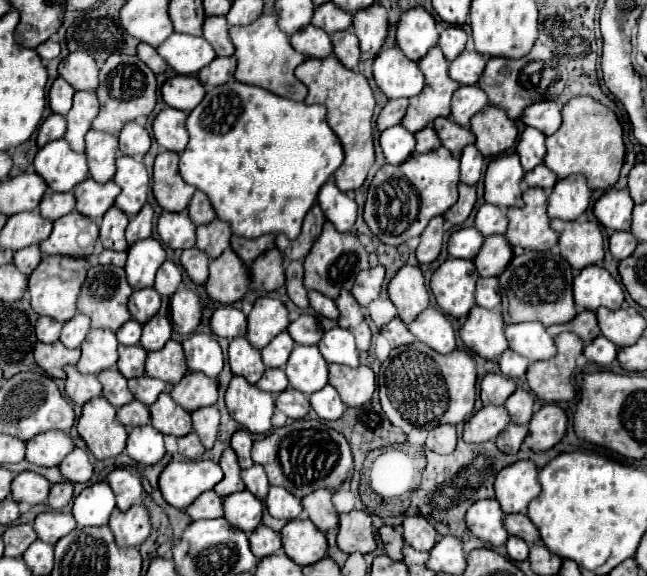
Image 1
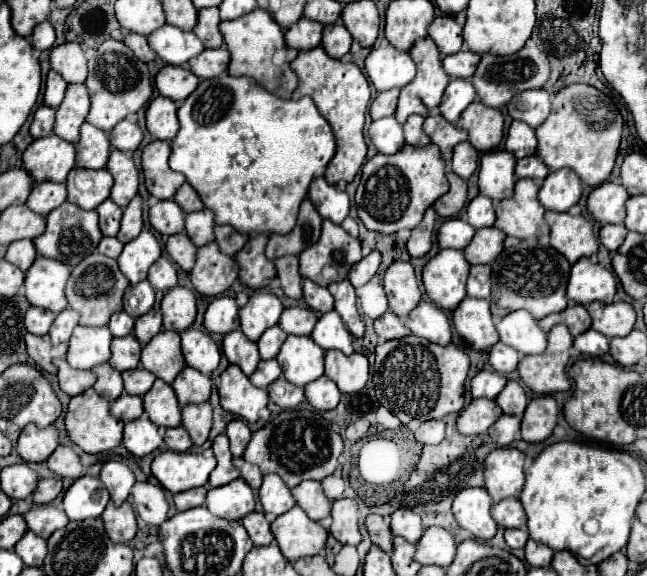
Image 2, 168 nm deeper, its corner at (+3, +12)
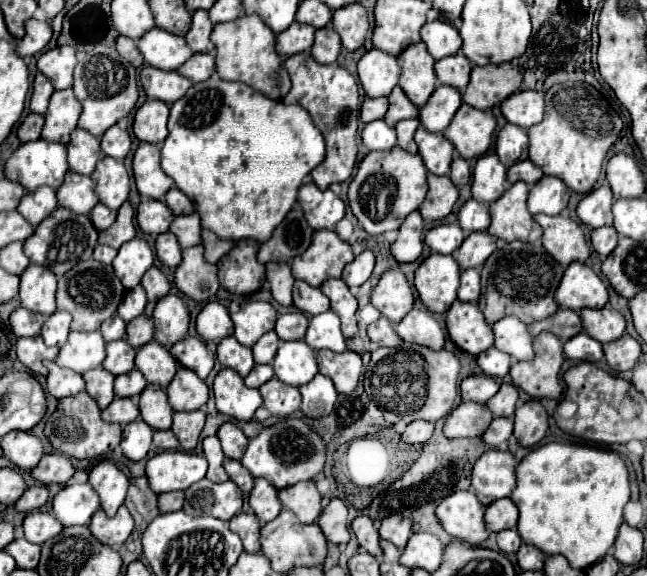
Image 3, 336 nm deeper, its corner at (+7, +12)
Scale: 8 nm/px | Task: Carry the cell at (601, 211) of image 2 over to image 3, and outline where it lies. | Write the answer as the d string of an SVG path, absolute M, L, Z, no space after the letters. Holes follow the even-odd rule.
M607 184L591 190L577 206L577 216L581 218L583 224L589 228L599 228L599 226L611 226L613 216L611 216L611 206L613 206L613 194Z

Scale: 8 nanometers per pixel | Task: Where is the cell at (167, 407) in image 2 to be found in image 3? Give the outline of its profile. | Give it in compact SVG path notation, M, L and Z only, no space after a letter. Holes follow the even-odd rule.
M149 384L141 392L139 400L139 410L141 418L153 428L153 430L169 430L173 422L173 408L169 406L169 400L161 386Z

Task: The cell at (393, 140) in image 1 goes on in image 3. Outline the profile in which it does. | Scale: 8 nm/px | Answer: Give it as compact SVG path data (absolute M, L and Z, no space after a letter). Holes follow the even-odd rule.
M385 120L369 122L369 124L365 124L365 128L361 132L361 142L369 150L391 150L397 144L395 128L387 126Z

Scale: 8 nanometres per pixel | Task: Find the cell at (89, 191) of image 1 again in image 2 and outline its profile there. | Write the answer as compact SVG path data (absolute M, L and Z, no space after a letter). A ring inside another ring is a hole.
M75 166L69 172L65 186L67 186L67 202L73 202L83 210L93 210L103 200L109 198L113 178L107 172L107 168L85 170Z

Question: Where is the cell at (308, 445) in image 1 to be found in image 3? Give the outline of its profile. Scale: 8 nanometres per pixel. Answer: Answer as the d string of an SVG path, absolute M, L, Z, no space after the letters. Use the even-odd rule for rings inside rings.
M287 416L279 422L263 428L247 446L241 464L255 478L269 480L275 488L287 488L301 480L313 480L325 468L325 442L323 438L301 418Z

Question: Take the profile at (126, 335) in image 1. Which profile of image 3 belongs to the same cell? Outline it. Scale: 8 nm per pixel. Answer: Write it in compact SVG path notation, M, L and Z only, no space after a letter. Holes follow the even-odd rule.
M113 314L109 320L105 320L105 324L101 324L99 330L107 342L125 338L125 322L117 314Z

